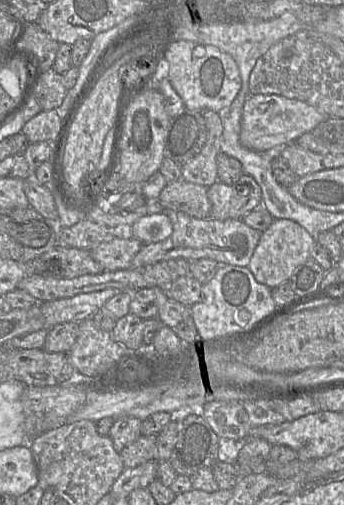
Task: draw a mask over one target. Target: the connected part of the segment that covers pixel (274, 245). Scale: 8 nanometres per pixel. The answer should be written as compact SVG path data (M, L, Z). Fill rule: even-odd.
M274 219L272 224L261 233L248 268L259 283L270 289L275 288L289 281L294 271L310 257L315 244L316 239L295 221Z

